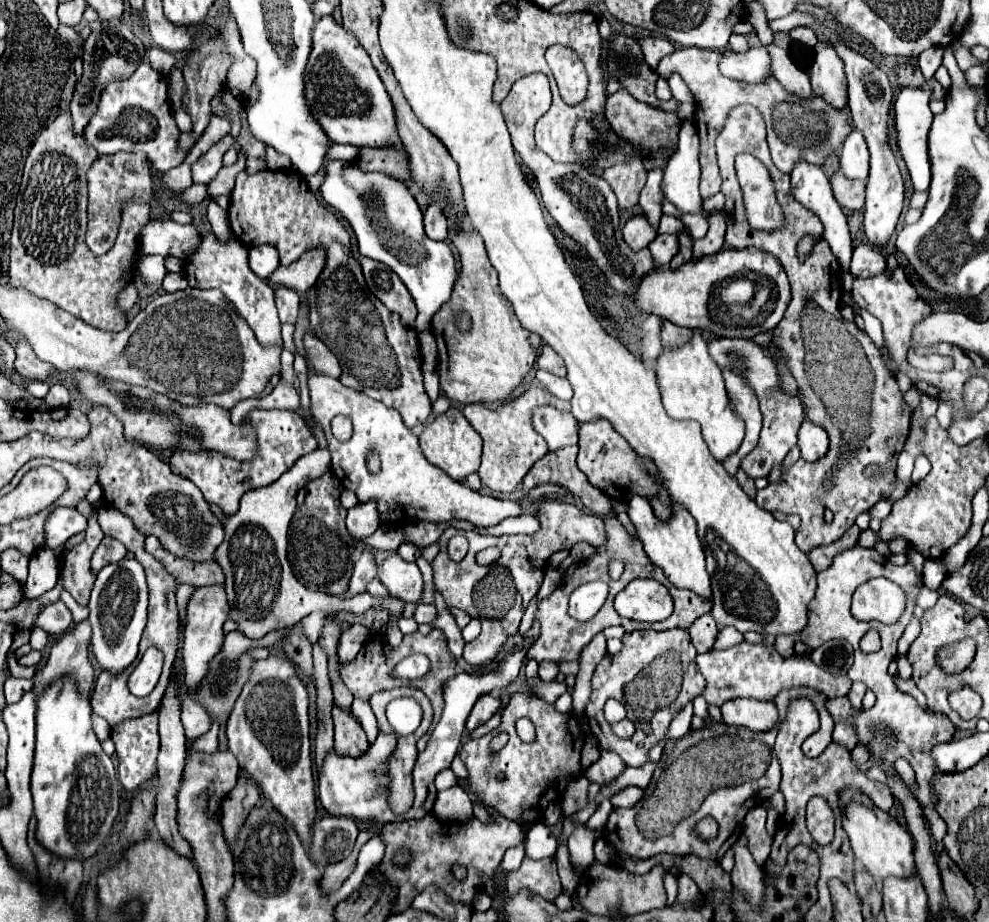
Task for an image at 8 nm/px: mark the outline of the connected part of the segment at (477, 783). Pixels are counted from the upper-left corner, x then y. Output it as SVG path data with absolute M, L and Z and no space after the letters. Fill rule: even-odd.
M516 693L512 695L508 707L502 713L502 723L498 725L496 733L506 731L508 733L508 745L496 754L488 753L488 745L490 739L494 737L494 731L484 735L482 739L476 741L466 741L460 749L460 759L464 761L464 765L470 771L470 789L476 795L478 801L482 801L486 807L496 809L500 815L516 821L516 823L530 823L530 821L538 821L542 817L544 807L552 801L558 799L564 789L568 787L568 783L572 781L572 777L576 777L582 769L580 769L580 751L582 751L582 737L580 737L580 725L578 719L572 713L558 713L554 705L538 699L532 693ZM520 717L528 717L534 725L536 725L536 741L534 743L522 743L520 737L516 735L516 719Z

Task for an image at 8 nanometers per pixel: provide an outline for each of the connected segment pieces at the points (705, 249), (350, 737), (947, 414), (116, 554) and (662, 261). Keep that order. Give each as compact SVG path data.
M722 213L708 215L708 233L704 239L694 241L692 259L702 259L706 255L714 255L724 247L724 233L726 233L726 219Z
M338 707L332 709L332 719L334 719L334 751L338 755L348 755L348 757L364 755L370 743L360 723L350 713Z
M938 401L938 411L936 411L936 417L940 421L940 425L944 429L948 429L952 425L952 415L954 415L954 409L952 409L952 401Z
M104 537L102 543L98 545L98 549L94 551L92 571L98 573L104 565L116 563L116 561L120 561L124 557L126 557L126 547L122 543L118 543L116 539L112 539L112 537Z
M658 235L650 243L650 251L658 265L668 265L670 259L678 253L678 237L676 235Z

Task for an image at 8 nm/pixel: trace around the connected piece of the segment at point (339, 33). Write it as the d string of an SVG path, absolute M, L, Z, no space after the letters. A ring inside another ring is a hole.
M322 17L322 19L316 23L314 31L312 31L312 51L310 51L310 61L308 61L308 65L306 65L306 85L304 85L304 93L306 93L306 99L310 101L312 113L316 111L316 121L318 121L318 125L322 125L324 133L326 133L334 143L350 143L350 145L356 145L356 147L362 147L362 145L364 145L364 147L388 147L388 145L392 145L392 147L400 149L400 147L396 145L396 141L398 141L398 129L396 129L396 119L394 119L394 107L392 107L392 101L390 101L390 97L388 97L388 93L386 93L386 89L384 89L384 85L382 85L382 79L378 77L376 69L372 67L372 61L370 61L368 53L358 45L358 41L354 39L352 33L348 33L342 25L338 25L338 23L334 21L334 17Z

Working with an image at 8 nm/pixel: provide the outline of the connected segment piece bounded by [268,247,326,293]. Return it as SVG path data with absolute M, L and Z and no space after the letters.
M308 249L298 261L288 267L278 267L270 277L268 283L278 287L290 287L298 293L306 293L322 273L326 263L326 249Z

